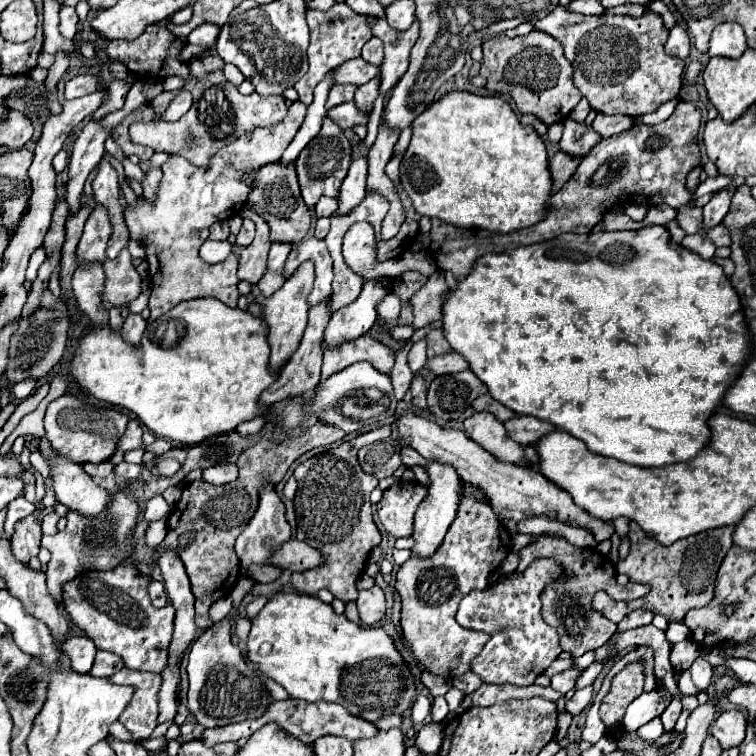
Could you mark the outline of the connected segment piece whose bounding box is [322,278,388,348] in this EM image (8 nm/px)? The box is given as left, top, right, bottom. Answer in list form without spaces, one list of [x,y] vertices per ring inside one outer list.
[[[382,278],[368,280],[356,302],[336,312],[324,332],[322,348],[338,348],[342,342],[356,340],[366,334],[376,322],[376,302],[388,294],[388,286]]]

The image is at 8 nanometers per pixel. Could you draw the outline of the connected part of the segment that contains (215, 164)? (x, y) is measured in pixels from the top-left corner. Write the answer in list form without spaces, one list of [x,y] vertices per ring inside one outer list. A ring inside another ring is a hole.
[[[294,102],[288,108],[288,114],[282,122],[270,126],[270,128],[254,128],[254,132],[244,132],[234,144],[228,144],[220,148],[206,168],[198,168],[190,164],[184,156],[172,154],[164,166],[162,166],[162,180],[158,188],[158,202],[150,204],[144,196],[136,200],[136,206],[128,206],[124,210],[126,226],[130,230],[130,236],[134,240],[140,240],[146,248],[146,262],[148,262],[148,274],[152,284],[152,296],[148,308],[152,310],[152,316],[148,322],[154,322],[164,312],[172,310],[178,302],[190,300],[190,298],[204,298],[214,296],[228,304],[230,308],[236,308],[238,302],[238,276],[237,269],[239,259],[231,254],[224,262],[208,264],[198,256],[200,250],[200,230],[210,228],[214,222],[228,220],[246,204],[250,186],[244,184],[242,176],[246,172],[258,170],[266,164],[278,162],[282,158],[282,152],[288,148],[290,140],[296,136],[298,128],[304,122],[306,104]]]

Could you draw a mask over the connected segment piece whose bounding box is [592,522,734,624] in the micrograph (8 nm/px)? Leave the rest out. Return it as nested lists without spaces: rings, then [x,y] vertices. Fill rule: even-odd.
[[[630,522],[630,554],[626,560],[616,564],[616,570],[620,574],[628,574],[632,582],[650,584],[650,592],[648,596],[632,602],[616,602],[606,592],[598,591],[593,597],[592,608],[616,624],[636,608],[646,608],[654,614],[662,614],[668,622],[682,622],[688,610],[704,608],[714,598],[716,572],[732,546],[732,532],[734,526],[722,526],[682,538],[672,546],[662,546],[658,540],[646,536],[638,524]]]

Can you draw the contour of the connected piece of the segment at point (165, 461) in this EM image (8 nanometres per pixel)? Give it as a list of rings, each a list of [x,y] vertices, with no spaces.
[[[158,458],[156,468],[158,468],[160,476],[174,476],[178,472],[178,468],[180,468],[180,462],[176,462],[172,458]]]

